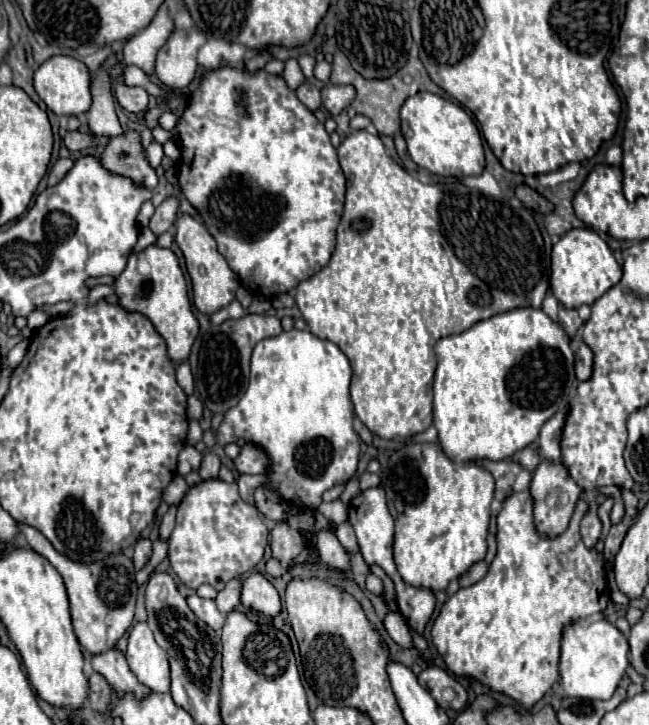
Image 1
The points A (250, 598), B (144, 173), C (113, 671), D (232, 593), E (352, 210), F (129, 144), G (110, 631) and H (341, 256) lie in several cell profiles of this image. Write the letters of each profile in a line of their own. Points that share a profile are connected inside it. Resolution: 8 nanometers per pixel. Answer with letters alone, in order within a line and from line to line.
A
B F
C
D
E H
G

